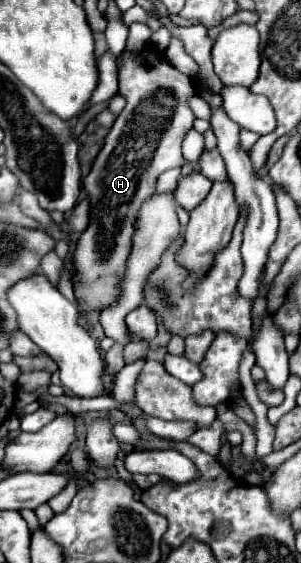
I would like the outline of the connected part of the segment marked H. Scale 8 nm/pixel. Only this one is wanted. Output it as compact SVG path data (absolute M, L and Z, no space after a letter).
M160 50L122 52L118 56L118 84L126 106L116 118L106 142L96 156L90 174L84 178L84 188L90 196L90 224L76 242L72 264L76 268L74 294L94 308L112 304L118 296L118 276L124 272L128 258L132 220L140 200L156 190L156 178L174 166L182 166L182 140L192 128L196 116L188 100L198 94L194 78L178 72Z

